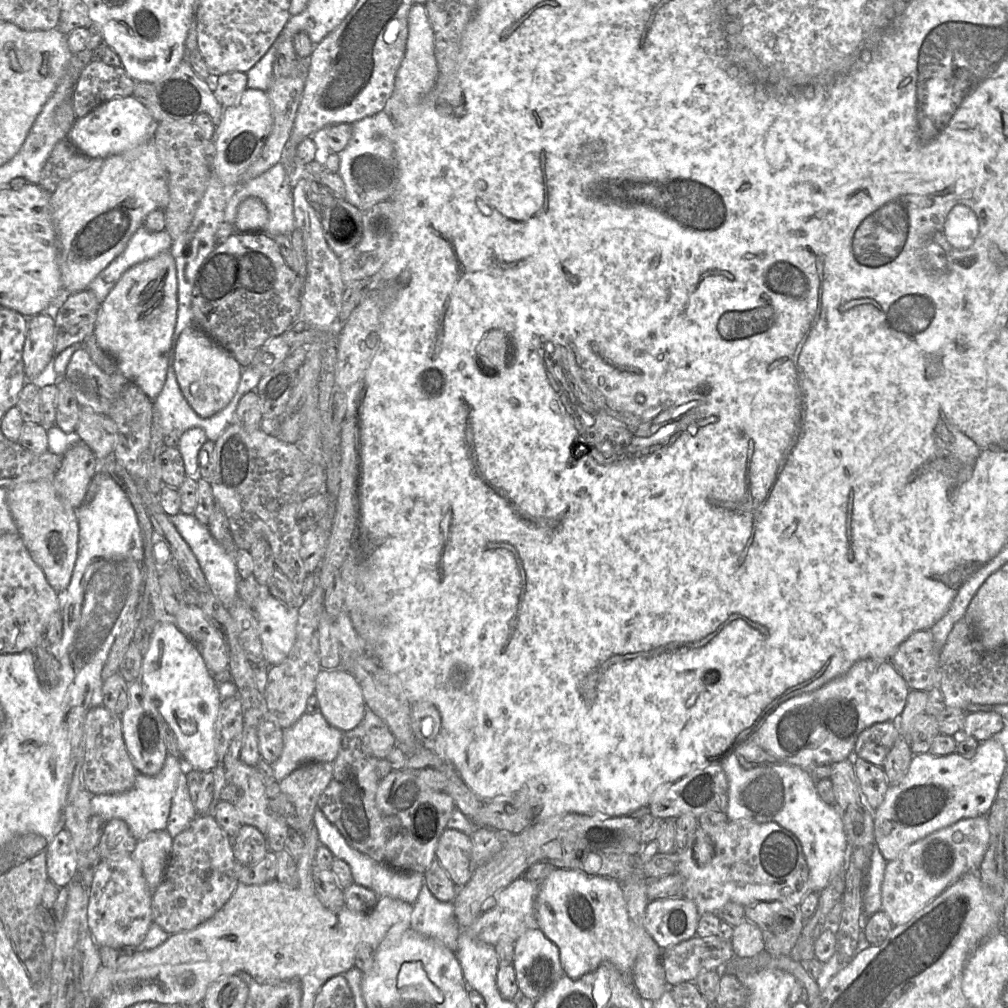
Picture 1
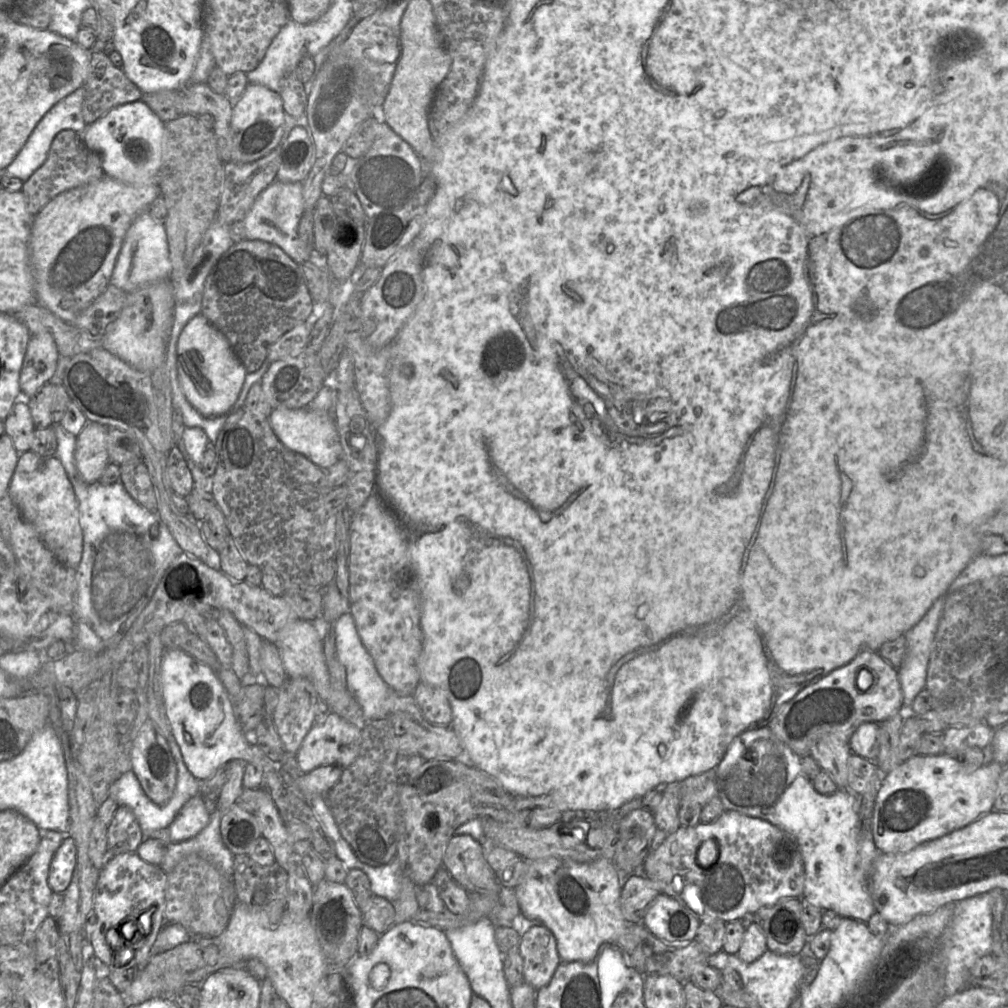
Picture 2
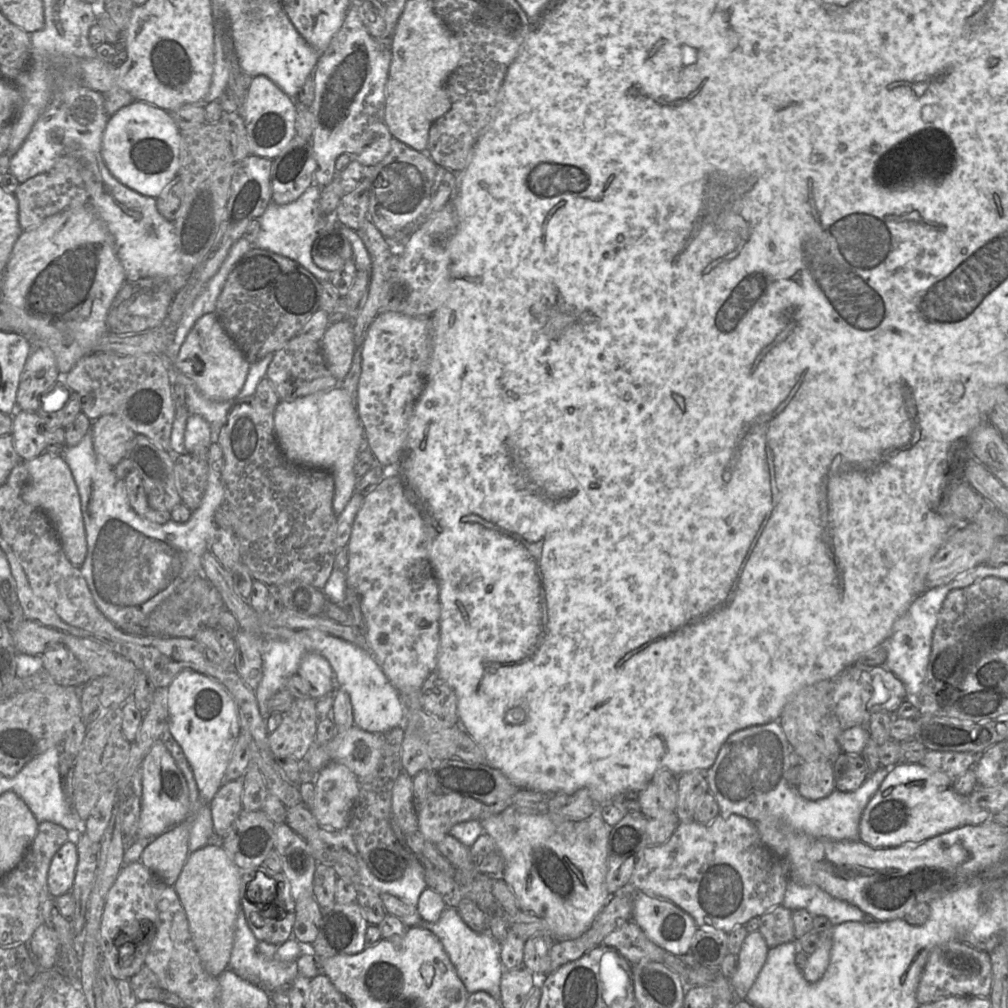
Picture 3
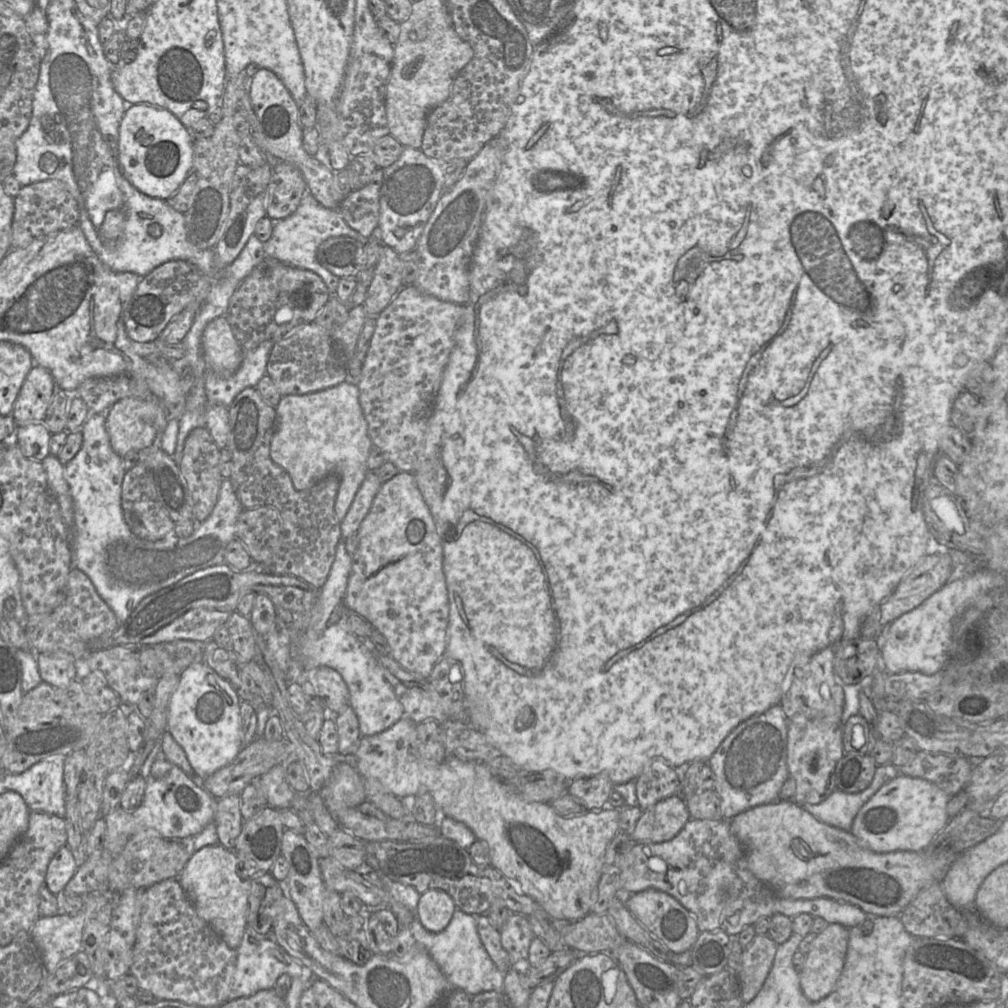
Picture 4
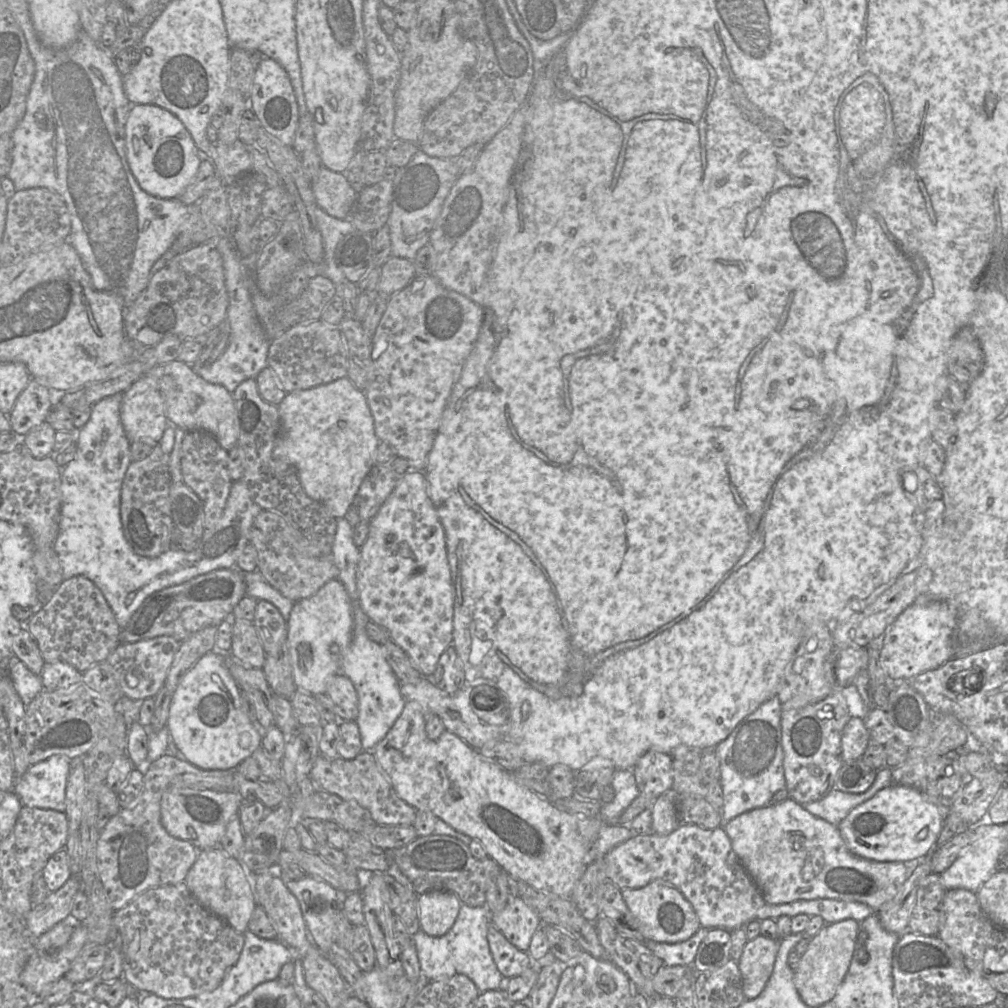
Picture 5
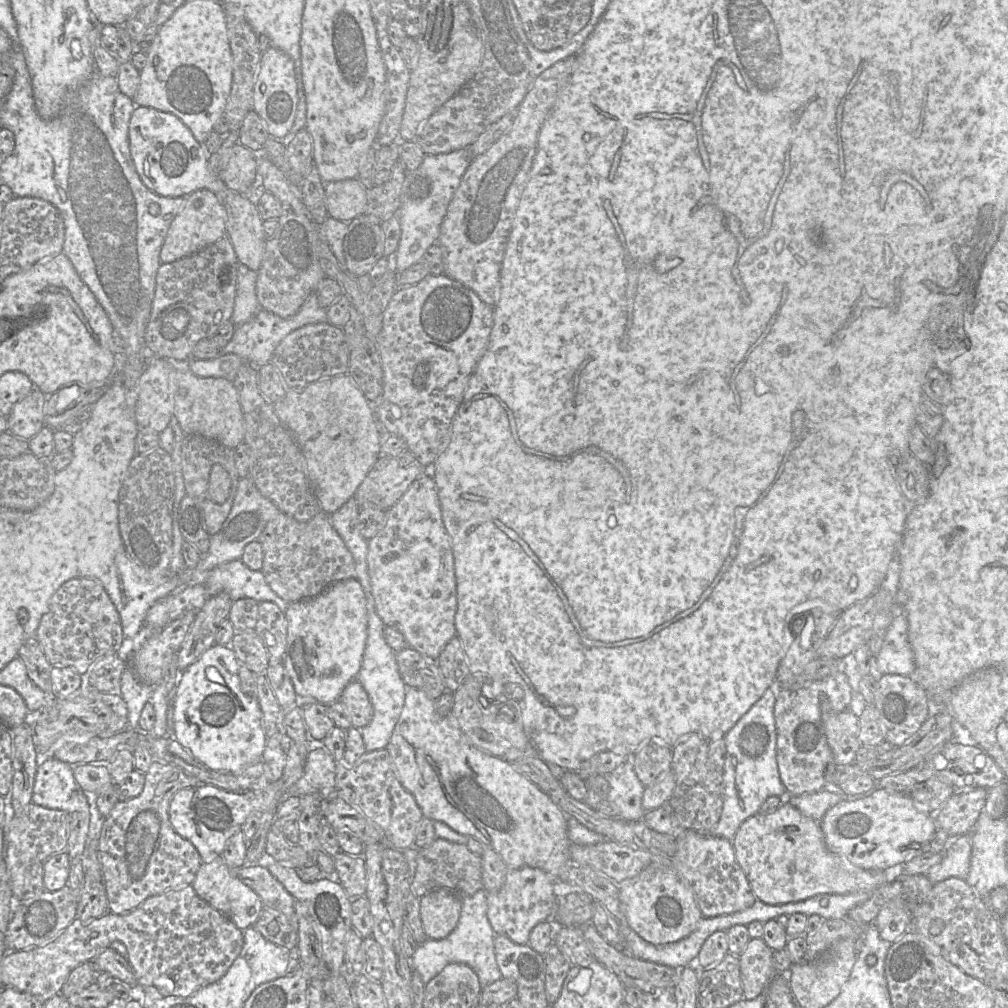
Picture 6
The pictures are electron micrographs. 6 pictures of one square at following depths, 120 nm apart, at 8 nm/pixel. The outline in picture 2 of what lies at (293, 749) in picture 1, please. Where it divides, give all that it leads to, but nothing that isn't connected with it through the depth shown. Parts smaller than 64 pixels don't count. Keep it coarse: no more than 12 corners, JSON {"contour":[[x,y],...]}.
{"contour":[[331,712],[295,757],[302,773],[355,761],[360,728]]}

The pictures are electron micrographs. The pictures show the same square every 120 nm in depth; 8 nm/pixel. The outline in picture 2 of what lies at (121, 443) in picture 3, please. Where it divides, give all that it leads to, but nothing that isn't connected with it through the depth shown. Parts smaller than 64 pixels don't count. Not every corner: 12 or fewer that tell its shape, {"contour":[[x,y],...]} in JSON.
{"contour":[[88,422],[76,436],[80,478],[98,482],[109,463],[107,427]]}

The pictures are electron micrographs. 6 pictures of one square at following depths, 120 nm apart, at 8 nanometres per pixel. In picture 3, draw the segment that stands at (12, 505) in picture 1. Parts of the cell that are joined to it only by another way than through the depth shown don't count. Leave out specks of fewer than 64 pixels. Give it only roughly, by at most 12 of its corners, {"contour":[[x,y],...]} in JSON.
{"contour":[[62,456],[24,462],[23,500],[47,515],[79,568],[87,541],[80,495]]}

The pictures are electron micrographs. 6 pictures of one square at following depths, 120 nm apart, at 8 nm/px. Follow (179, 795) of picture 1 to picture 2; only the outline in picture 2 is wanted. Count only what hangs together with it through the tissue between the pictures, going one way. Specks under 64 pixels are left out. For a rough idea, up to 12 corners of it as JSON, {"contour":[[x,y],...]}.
{"contour":[[199,795],[190,798],[168,827],[171,842],[195,837],[210,813]]}

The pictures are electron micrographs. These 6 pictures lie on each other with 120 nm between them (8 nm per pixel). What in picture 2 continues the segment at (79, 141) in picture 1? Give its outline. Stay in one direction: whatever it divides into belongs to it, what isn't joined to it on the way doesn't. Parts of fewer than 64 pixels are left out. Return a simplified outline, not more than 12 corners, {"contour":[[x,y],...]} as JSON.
{"contour":[[142,100],[82,139],[107,177],[157,183],[164,122]]}

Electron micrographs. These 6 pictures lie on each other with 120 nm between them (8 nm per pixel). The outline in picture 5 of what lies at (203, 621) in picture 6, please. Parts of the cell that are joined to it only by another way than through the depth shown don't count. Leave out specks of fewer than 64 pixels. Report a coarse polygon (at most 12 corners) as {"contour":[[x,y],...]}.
{"contour":[[218,626],[180,643],[164,686],[174,692],[184,675],[215,650]]}

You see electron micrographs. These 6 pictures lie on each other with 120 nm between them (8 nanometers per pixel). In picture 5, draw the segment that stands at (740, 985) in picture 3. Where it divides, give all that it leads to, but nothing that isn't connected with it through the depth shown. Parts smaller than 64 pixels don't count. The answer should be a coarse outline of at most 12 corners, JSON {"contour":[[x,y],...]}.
{"contour":[[759,935],[738,966],[746,999],[764,990],[778,943]]}

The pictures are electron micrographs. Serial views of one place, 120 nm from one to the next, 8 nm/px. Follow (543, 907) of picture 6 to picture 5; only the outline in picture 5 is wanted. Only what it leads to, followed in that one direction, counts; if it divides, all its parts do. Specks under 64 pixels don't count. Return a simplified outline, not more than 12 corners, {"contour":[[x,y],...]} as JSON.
{"contour":[[519,897],[490,914],[493,924],[516,948],[528,952],[543,925]]}

